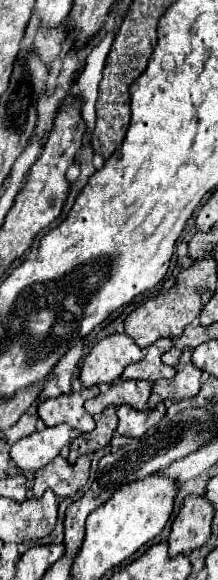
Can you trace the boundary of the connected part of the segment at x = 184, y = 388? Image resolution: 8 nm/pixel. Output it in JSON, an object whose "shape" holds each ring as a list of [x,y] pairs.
{"shape":[[[190,349],[182,351],[180,363],[176,365],[176,377],[172,377],[170,380],[158,380],[164,381],[168,385],[168,398],[174,399],[174,401],[192,399],[200,391],[200,375],[202,375],[202,371],[198,367],[194,367],[190,355],[192,355]]]}

